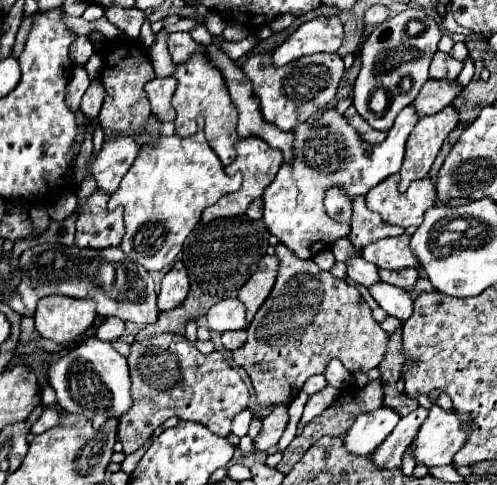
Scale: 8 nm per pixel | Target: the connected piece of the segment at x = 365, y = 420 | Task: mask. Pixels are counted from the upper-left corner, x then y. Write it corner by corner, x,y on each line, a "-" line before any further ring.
389,406
361,414
347,430
347,436
343,440
347,450
353,454
371,454
391,434
399,418
401,416

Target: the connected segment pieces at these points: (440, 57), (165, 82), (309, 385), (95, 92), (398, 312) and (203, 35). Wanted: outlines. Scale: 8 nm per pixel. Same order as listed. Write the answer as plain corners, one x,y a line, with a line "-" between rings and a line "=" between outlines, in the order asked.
437,52
431,60
431,66
429,66
429,76
431,78
449,78
449,80
455,80
459,76
463,68
463,62
453,58
451,54
445,54
445,52
=
153,78
147,86
145,92
151,102
151,112
161,120
161,122
173,122
175,120
175,110
171,106
171,96
175,92
177,80
175,78
=
317,374
317,376
311,376
305,384
303,384
303,392
305,394
315,394
315,392
319,392
319,390
323,390
327,386
327,382
325,382
325,378
321,376
321,374
=
95,78
91,82
91,86
87,88
87,92
83,94
83,98
81,98
81,112
85,116
89,116
91,120
95,120
99,116
103,98
105,98
105,86
103,86
103,82
99,78
=
377,282
377,286
369,286
371,296
375,302
391,316
399,320
407,320
413,312
413,298
397,286
389,286
385,282
=
198,23
196,28
190,32
190,35
197,44
208,46
212,43
213,37
202,24

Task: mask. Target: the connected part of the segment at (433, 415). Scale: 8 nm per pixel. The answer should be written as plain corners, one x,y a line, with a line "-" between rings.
431,406
427,420
423,422
415,444
415,460
425,466
445,466
453,462
453,456
465,444
469,428
463,426
457,410
443,410

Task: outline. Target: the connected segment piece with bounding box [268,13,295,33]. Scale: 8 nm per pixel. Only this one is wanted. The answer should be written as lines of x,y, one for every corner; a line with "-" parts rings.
286,13
278,16
268,26
274,33
281,32
292,24
295,17
292,14

